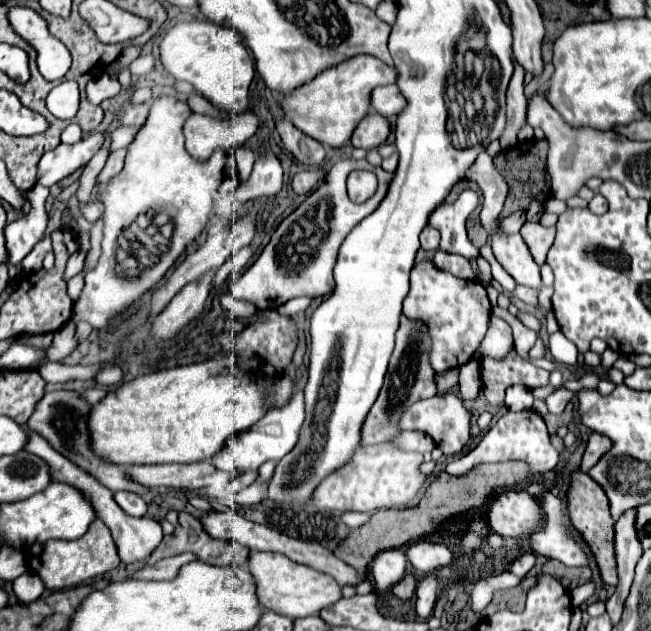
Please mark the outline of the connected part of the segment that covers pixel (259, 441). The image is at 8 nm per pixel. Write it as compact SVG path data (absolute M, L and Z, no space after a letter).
M295 393L293 399L285 407L281 407L281 409L271 407L267 417L257 421L257 425L253 425L251 429L247 429L243 433L237 433L237 435L229 437L229 441L225 443L225 449L221 449L221 453L217 453L217 457L213 457L213 465L217 469L223 469L223 471L233 471L233 469L241 469L241 471L251 469L251 471L255 471L265 461L279 461L297 443L303 419L305 419L303 393Z

